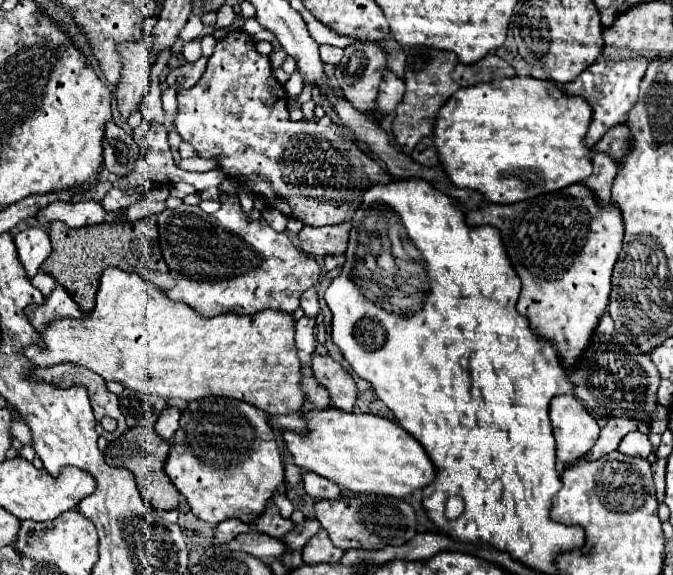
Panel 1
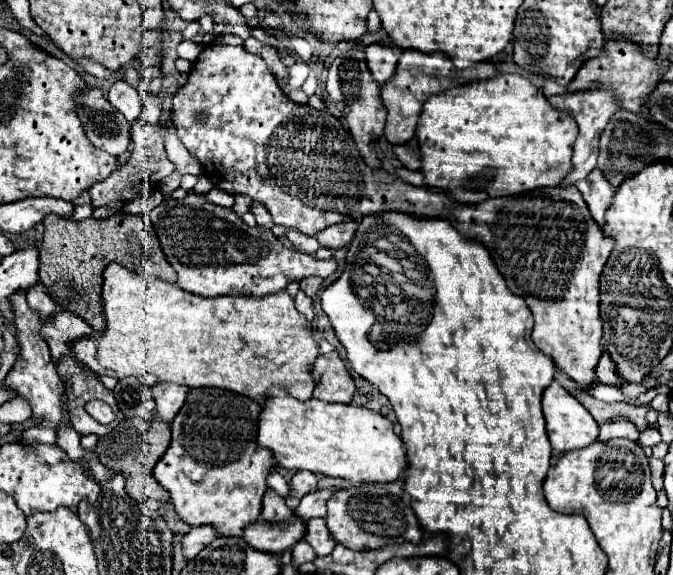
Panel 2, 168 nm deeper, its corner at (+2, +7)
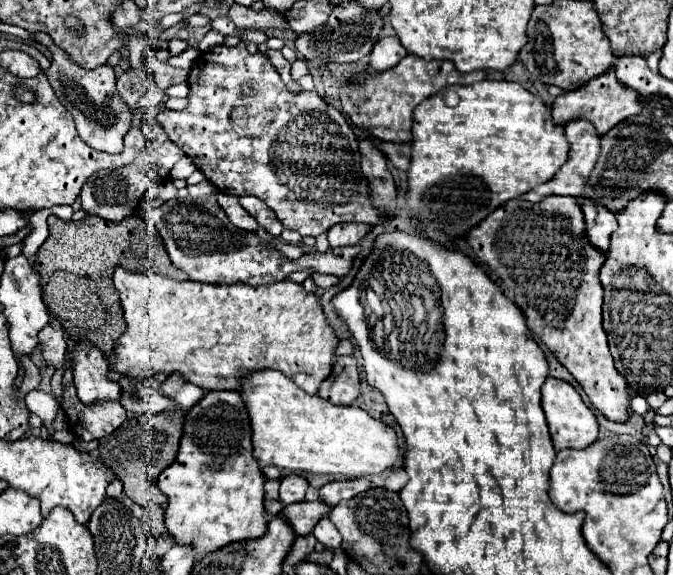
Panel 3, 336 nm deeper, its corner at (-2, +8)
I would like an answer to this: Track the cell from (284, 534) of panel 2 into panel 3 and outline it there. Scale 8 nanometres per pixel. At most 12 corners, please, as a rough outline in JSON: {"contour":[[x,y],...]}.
{"contour":[[298,502],[282,510],[298,536],[306,536],[332,508]]}

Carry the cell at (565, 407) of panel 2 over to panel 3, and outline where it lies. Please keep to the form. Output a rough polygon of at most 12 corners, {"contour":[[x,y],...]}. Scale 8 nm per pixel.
{"contour":[[548,378],[542,408],[556,450],[584,448],[598,422],[574,386]]}

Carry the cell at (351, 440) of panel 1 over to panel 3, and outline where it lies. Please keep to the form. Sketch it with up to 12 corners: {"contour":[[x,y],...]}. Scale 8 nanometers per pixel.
{"contour":[[282,372],[238,390],[254,458],[362,478],[390,470],[396,432]]}

